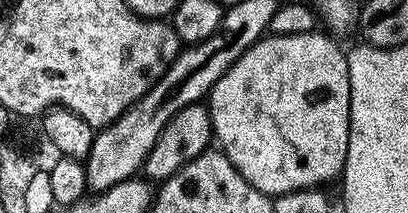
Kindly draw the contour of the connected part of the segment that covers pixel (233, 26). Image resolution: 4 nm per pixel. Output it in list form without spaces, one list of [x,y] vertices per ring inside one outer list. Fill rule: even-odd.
[[[229,21],[222,22],[221,30],[200,43],[190,44],[180,50],[168,65],[166,72],[151,86],[149,92],[121,114],[113,124],[94,134],[90,153],[85,160],[86,183],[90,192],[101,195],[119,182],[128,181],[146,164],[152,147],[156,145],[161,131],[172,118],[187,105],[204,100],[212,86],[246,50],[252,48],[268,30],[268,22]],[[176,89],[175,95],[166,101],[167,95]]]

